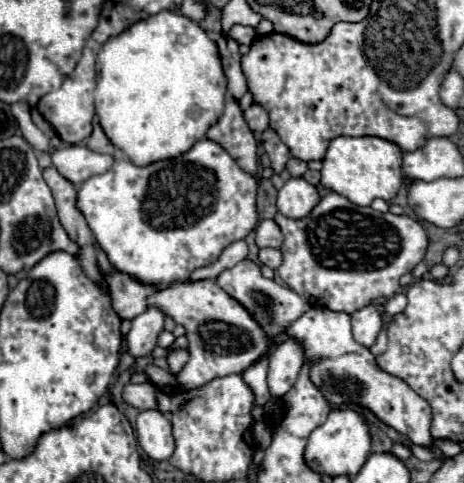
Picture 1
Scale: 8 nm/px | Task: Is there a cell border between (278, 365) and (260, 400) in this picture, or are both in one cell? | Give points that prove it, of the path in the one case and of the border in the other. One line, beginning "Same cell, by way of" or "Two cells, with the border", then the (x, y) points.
Two cells, with the border (272, 350), (272, 354), (269, 360), (269, 373), (267, 376), (267, 384), (269, 385), (269, 390), (271, 391), (273, 398)

